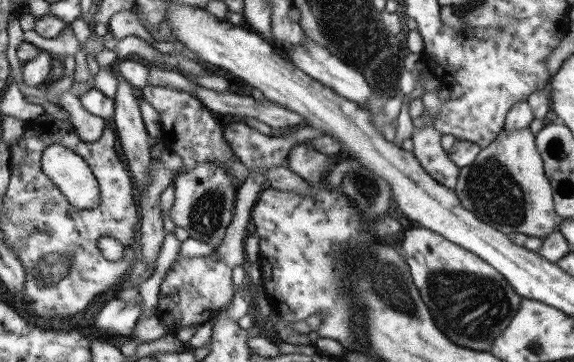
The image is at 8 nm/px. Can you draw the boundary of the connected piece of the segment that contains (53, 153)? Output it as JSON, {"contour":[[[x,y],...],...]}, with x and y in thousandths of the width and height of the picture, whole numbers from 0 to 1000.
{"contour":[[[99,395],[85,401],[71,423],[71,470],[101,525],[134,577],[162,577],[172,561],[169,497],[155,459],[124,412]]]}

